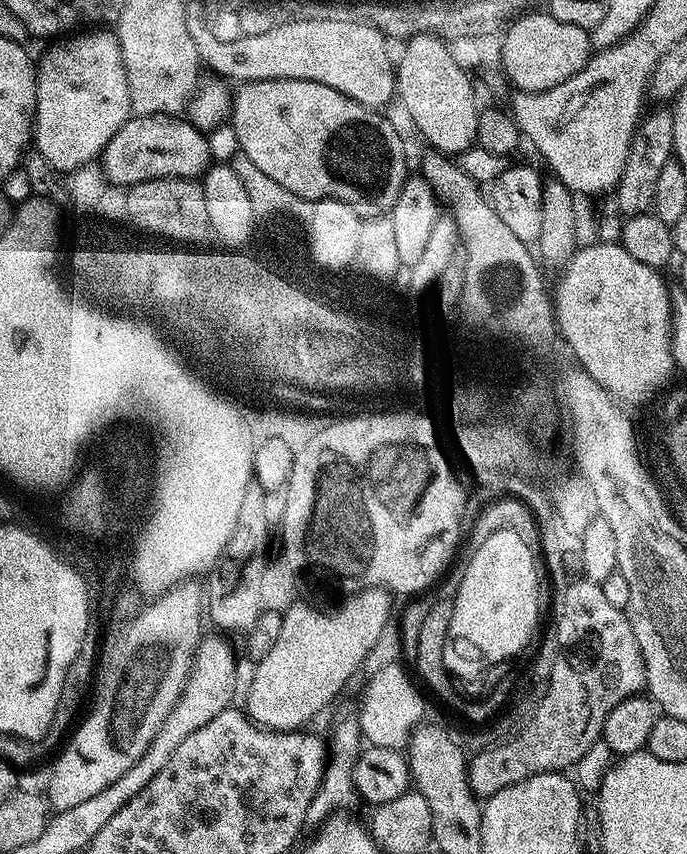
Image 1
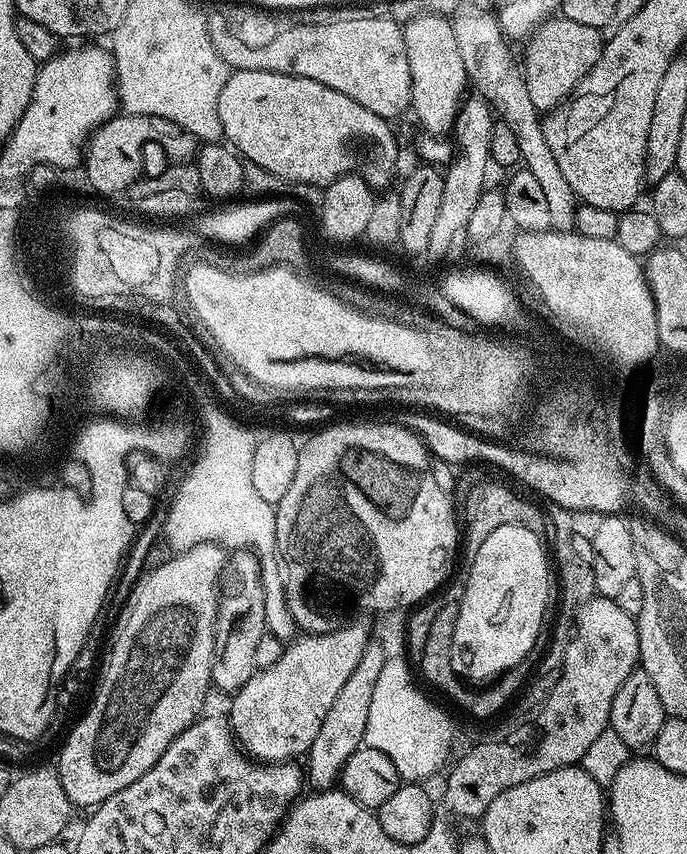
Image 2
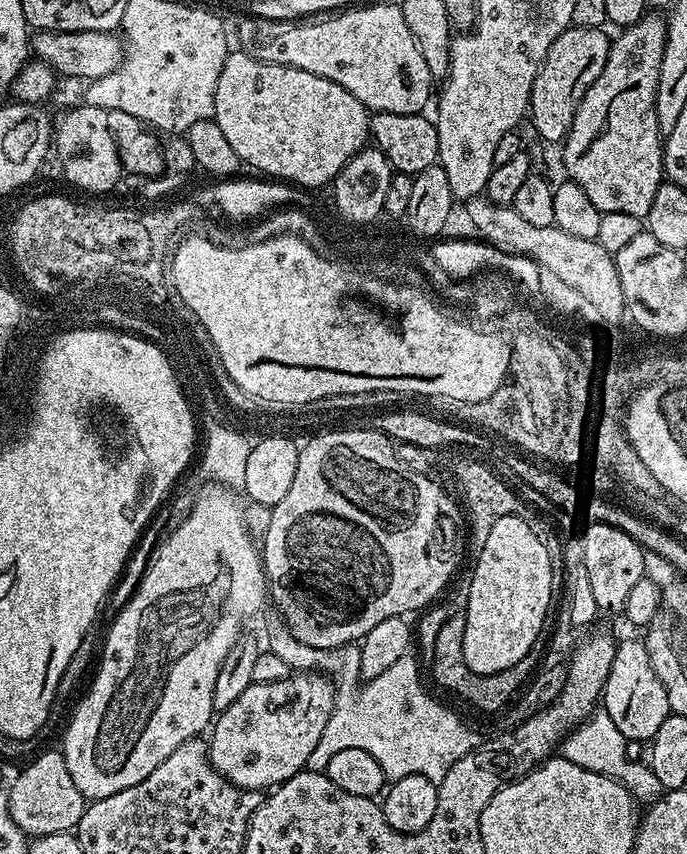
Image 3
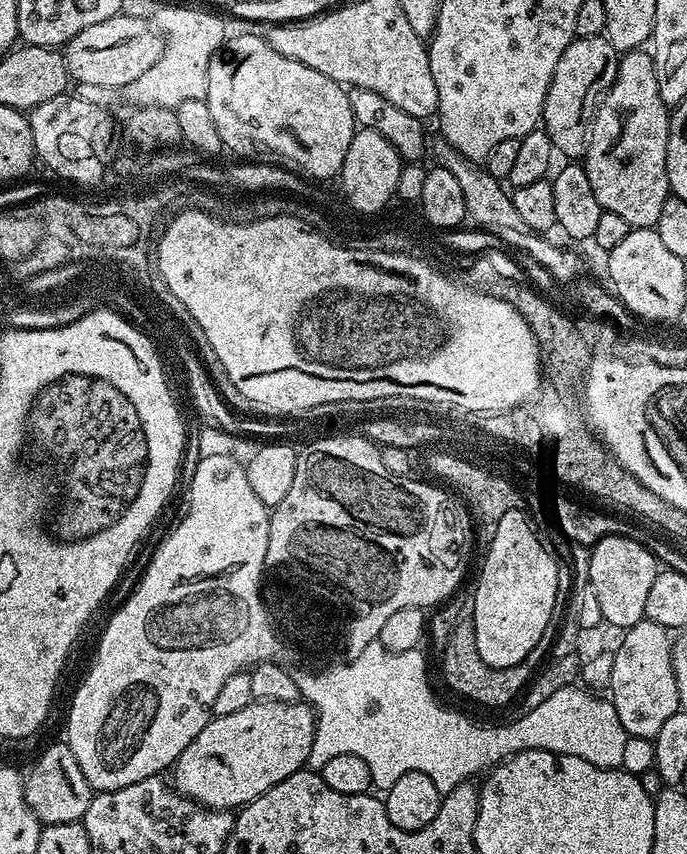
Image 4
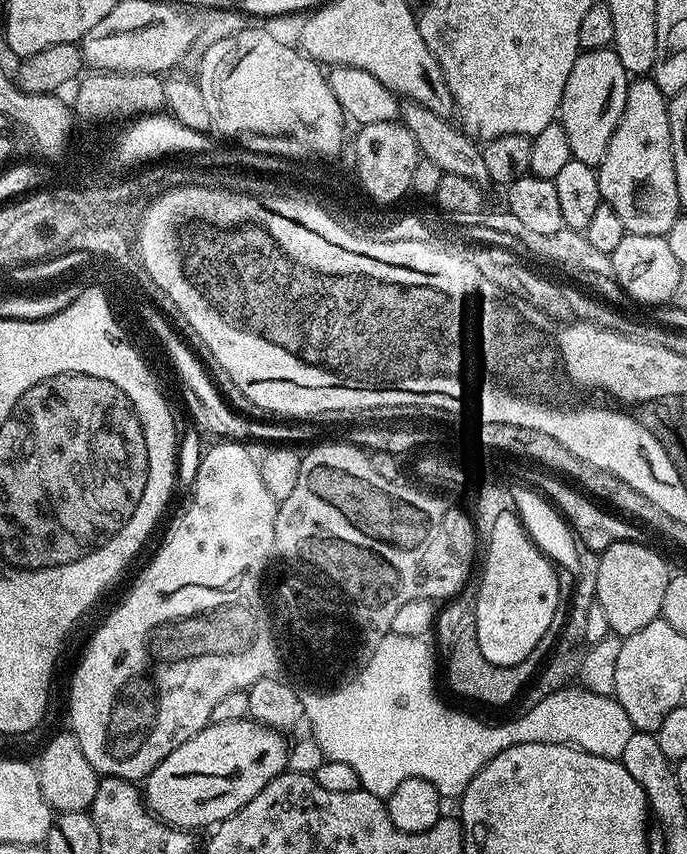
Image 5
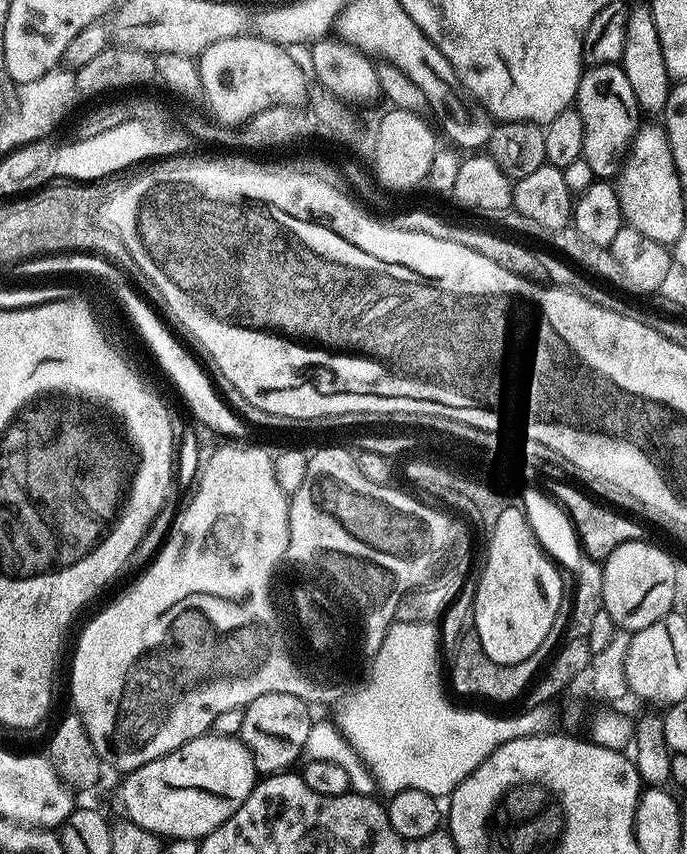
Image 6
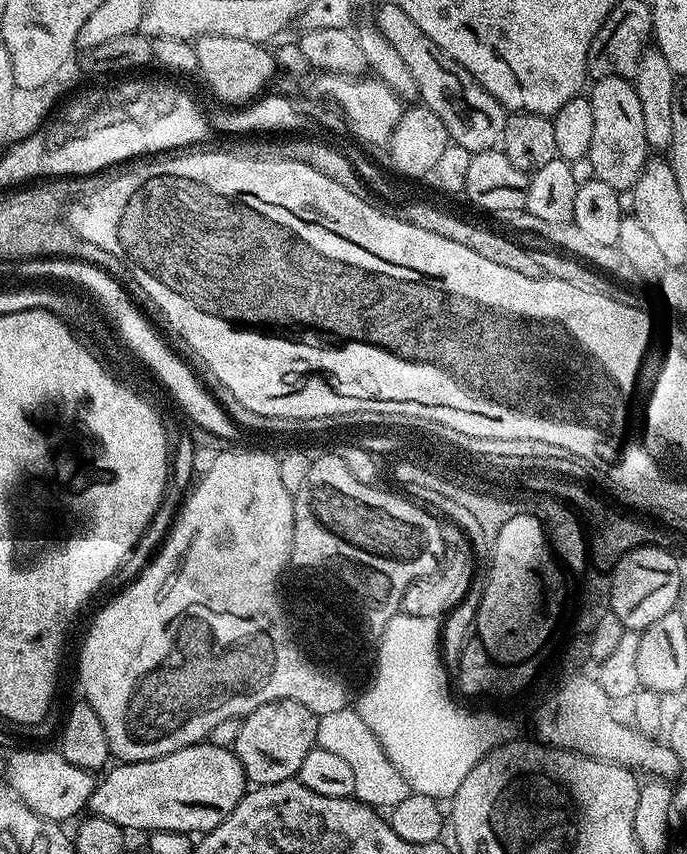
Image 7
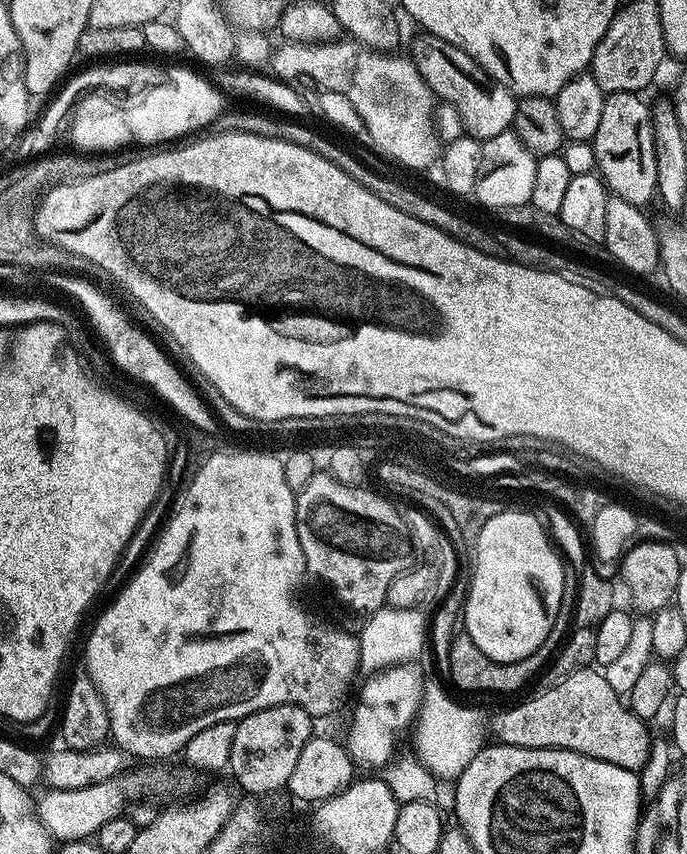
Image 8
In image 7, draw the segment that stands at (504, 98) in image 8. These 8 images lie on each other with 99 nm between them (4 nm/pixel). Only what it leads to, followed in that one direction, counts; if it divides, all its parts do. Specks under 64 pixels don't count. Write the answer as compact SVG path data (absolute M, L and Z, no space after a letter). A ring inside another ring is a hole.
M388 2L388 4L382 5L380 13L374 17L374 23L384 37L394 46L394 50L398 50L398 54L402 57L402 62L406 62L410 74L414 74L414 82L416 83L419 99L424 99L421 100L423 107L434 110L434 114L438 114L438 118L442 118L442 126L446 126L448 139L451 143L462 146L467 152L471 153L484 152L488 148L496 148L501 143L506 109L465 68L458 62L448 59L436 47L436 43L430 38L426 38L426 34L422 34L419 26L395 2Z

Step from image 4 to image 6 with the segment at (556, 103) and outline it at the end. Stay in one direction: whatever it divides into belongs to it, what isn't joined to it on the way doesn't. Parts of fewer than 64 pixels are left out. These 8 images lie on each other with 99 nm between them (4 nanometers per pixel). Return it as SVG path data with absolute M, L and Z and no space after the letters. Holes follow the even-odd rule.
M619 63L589 67L581 75L574 107L582 120L582 159L590 166L593 177L615 177L638 127L636 95L630 90L623 67Z

